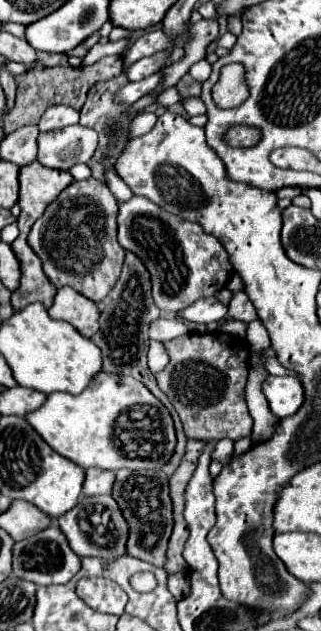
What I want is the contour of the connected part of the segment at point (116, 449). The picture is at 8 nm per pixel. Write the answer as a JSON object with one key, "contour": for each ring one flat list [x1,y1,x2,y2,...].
{"contour":[[109,372,97,374,77,396,49,394,49,402,27,420,57,454,81,468,161,470,177,444,169,410,139,380]]}

